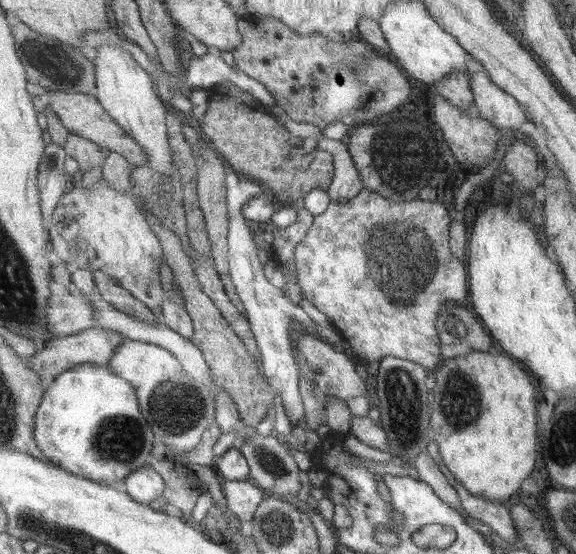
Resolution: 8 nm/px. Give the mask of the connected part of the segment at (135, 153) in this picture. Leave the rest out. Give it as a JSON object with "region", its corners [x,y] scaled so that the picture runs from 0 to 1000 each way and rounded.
{"region":[[[85,164],[82,175],[75,175],[78,193],[89,193],[92,204],[102,211],[102,218],[120,233],[120,240],[141,244],[148,251],[165,255],[175,265],[186,265],[193,276],[210,276],[217,280],[234,301],[259,294],[259,280],[255,269],[248,269],[248,262],[241,262],[241,255],[234,255],[203,218],[200,211],[193,211],[193,204],[179,193],[179,186],[168,175],[151,175],[148,168],[109,168],[109,164]]]}

